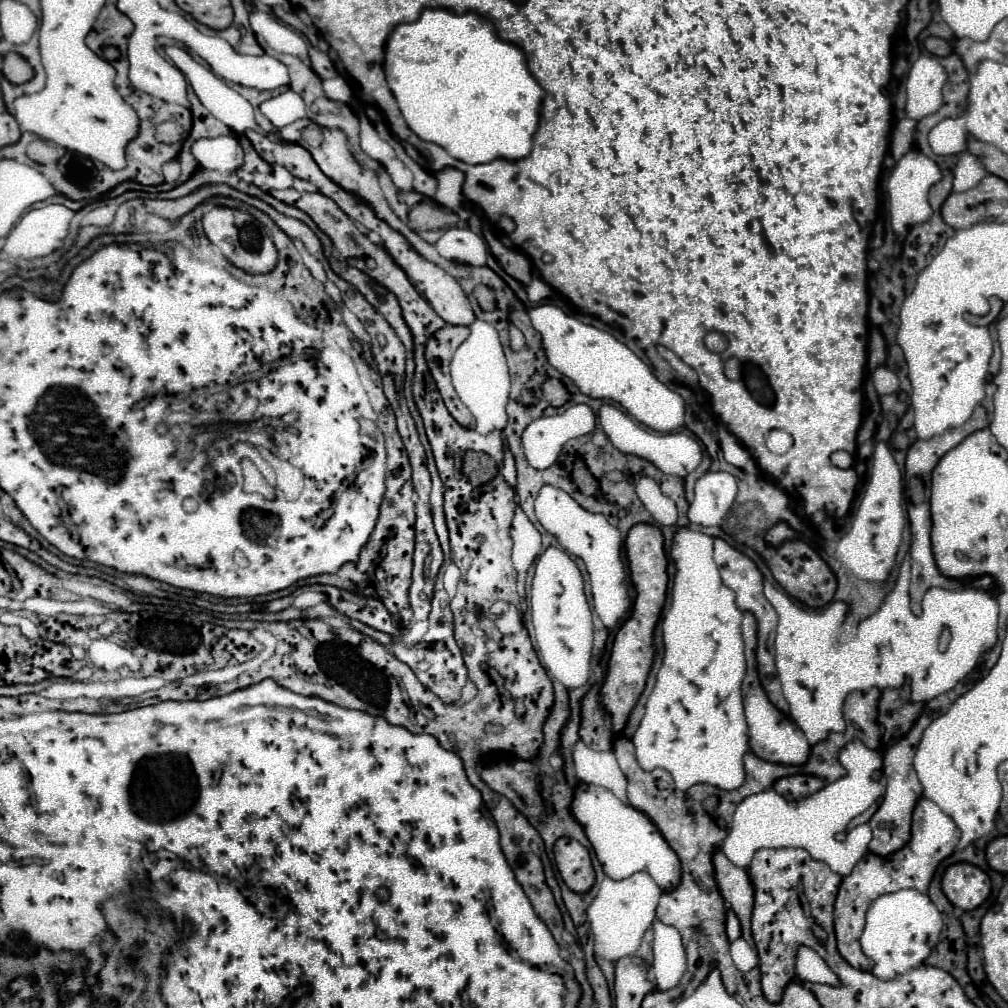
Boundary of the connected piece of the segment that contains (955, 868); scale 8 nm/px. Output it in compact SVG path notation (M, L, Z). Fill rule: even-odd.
M967 862L949 866L943 874L941 886L945 896L961 910L975 910L991 894L989 876Z

